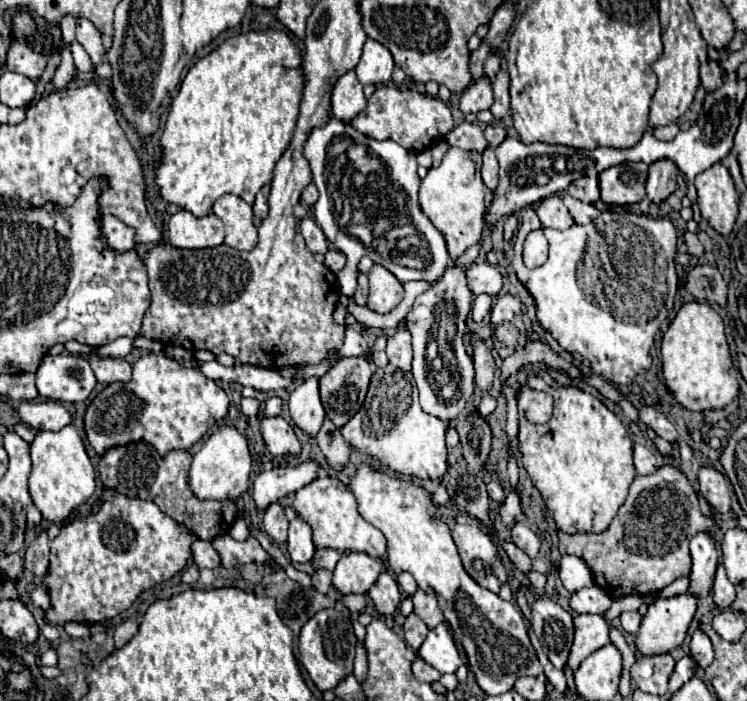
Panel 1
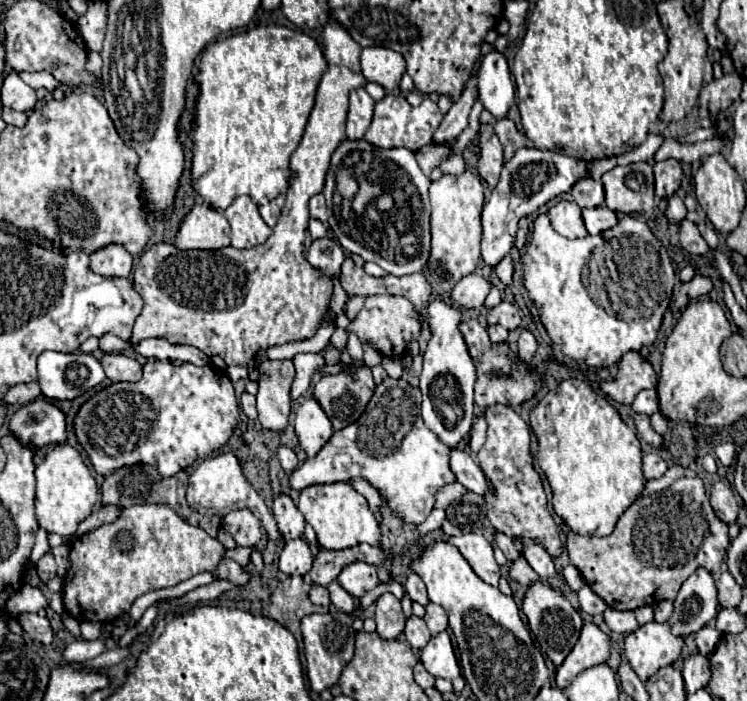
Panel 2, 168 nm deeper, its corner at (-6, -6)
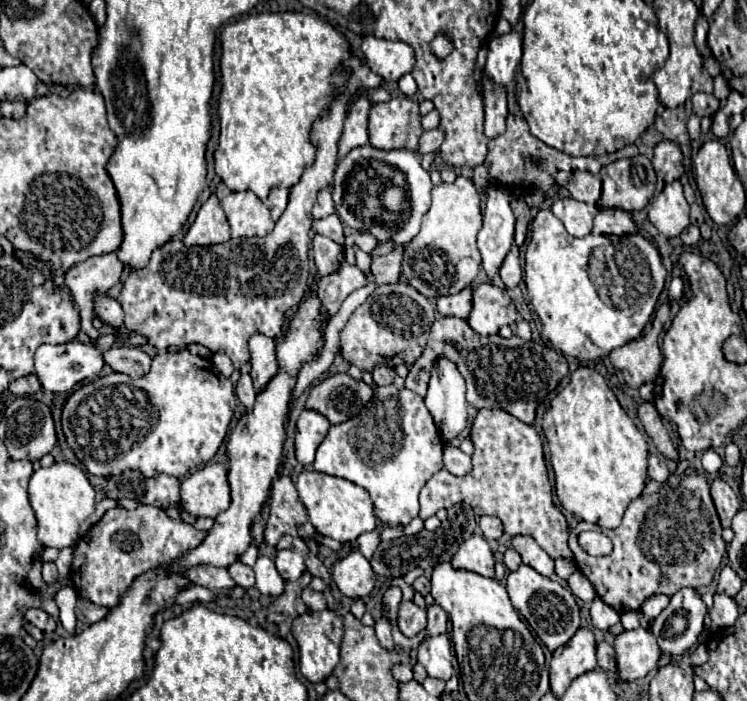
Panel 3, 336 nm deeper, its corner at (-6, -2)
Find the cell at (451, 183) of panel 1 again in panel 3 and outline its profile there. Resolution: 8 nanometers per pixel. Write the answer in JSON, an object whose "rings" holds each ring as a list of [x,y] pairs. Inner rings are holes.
{"rings":[[[457,177],[455,183],[441,183],[433,187],[433,203],[423,217],[421,231],[411,243],[407,243],[403,253],[403,275],[411,287],[415,287],[423,297],[437,299],[441,295],[455,295],[469,287],[479,273],[481,255],[477,249],[477,233],[482,227],[477,189],[467,177]]]}

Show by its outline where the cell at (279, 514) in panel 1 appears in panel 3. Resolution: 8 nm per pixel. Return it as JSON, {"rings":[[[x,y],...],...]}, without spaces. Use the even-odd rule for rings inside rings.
{"rings":[[[281,475],[273,483],[273,493],[271,493],[271,511],[269,519],[265,523],[265,543],[269,547],[275,547],[275,543],[283,535],[299,537],[303,541],[313,543],[315,527],[311,527],[311,519],[307,515],[307,509],[303,503],[299,503],[297,489],[293,481],[287,475]]]}

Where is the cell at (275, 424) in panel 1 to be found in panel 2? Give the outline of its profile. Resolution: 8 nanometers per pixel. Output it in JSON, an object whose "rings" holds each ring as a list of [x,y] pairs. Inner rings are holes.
{"rings":[[[263,361],[259,365],[259,371],[261,371],[257,393],[259,421],[265,429],[273,433],[283,433],[291,413],[289,387],[295,377],[295,367],[291,361]]]}

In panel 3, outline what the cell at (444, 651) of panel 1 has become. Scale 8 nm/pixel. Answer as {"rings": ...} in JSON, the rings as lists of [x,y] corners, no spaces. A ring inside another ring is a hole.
{"rings":[[[447,635],[425,637],[425,641],[419,645],[417,661],[427,669],[429,677],[449,681],[453,677],[451,641],[449,641],[449,637]]]}

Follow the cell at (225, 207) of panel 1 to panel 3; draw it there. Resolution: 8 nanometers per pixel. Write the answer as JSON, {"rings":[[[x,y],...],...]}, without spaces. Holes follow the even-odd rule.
{"rings":[[[253,191],[231,193],[221,199],[221,207],[229,221],[231,237],[255,237],[273,231],[269,209]]]}

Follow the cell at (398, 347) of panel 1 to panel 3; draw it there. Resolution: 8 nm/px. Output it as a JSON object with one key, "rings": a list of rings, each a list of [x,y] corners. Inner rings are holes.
{"rings":[[[439,317],[431,327],[431,335],[423,355],[415,361],[415,365],[411,367],[405,379],[405,387],[425,397],[431,377],[431,367],[439,357],[451,359],[457,365],[459,373],[465,377],[467,403],[471,407],[495,409],[493,405],[501,405],[499,409],[511,413],[513,417],[529,425],[533,425],[535,421],[537,407],[561,383],[561,379],[569,375],[567,359],[551,347],[545,347],[535,341],[523,341],[517,335],[509,339],[503,339],[499,335],[481,339],[465,319]]]}

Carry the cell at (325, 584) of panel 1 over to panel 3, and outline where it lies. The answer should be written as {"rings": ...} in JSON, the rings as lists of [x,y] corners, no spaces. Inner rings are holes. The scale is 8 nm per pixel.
{"rings":[[[309,587],[303,591],[303,601],[305,601],[305,605],[307,605],[311,611],[323,611],[323,609],[327,607],[323,593],[313,591],[313,589],[309,589]]]}

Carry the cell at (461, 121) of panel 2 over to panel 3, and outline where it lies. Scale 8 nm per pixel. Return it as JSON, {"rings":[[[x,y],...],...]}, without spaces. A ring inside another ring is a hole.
{"rings":[[[439,129],[427,131],[419,139],[419,151],[415,151],[415,155],[425,155],[425,153],[431,153],[431,151],[437,151],[441,143],[443,143],[443,133]]]}

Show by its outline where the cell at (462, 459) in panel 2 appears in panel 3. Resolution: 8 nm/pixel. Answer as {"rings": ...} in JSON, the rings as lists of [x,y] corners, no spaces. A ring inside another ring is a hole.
{"rings":[[[449,443],[443,447],[443,463],[445,469],[453,475],[465,475],[471,469],[471,457]]]}

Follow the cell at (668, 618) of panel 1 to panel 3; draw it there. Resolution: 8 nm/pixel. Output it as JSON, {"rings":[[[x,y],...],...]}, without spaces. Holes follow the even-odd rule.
{"rings":[[[649,629],[623,631],[615,637],[613,643],[615,661],[617,661],[617,679],[619,681],[635,681],[643,679],[651,669],[655,669],[661,651],[657,647],[655,637]]]}

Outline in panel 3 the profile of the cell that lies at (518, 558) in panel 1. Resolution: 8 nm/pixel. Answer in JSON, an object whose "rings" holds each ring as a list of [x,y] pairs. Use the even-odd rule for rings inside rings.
{"rings":[[[491,515],[479,517],[479,527],[481,527],[485,539],[499,539],[503,535],[503,525],[497,517],[491,517]]]}

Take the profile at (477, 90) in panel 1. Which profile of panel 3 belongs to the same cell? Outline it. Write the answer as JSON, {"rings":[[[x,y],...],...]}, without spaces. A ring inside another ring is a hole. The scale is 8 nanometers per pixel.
{"rings":[[[517,31],[491,39],[487,65],[485,65],[487,77],[503,85],[513,81],[513,75],[521,61],[521,43],[523,43],[521,39],[523,37]]]}

